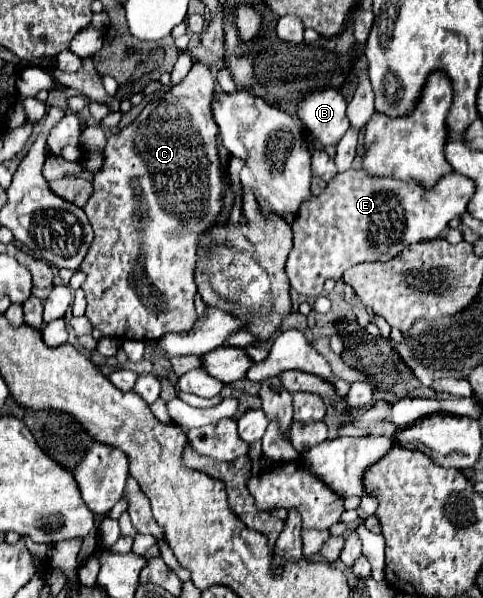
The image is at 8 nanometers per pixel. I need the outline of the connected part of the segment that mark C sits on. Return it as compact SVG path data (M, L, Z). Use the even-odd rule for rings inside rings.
M193 63L179 85L155 95L129 127L107 139L105 165L93 177L93 193L83 207L95 239L79 267L87 275L81 285L87 299L85 317L105 337L157 341L167 333L191 331L197 321L194 304L197 286L193 279L197 239L217 223L225 189L231 187L217 157L219 129L211 117L213 93L215 79L209 67Z

